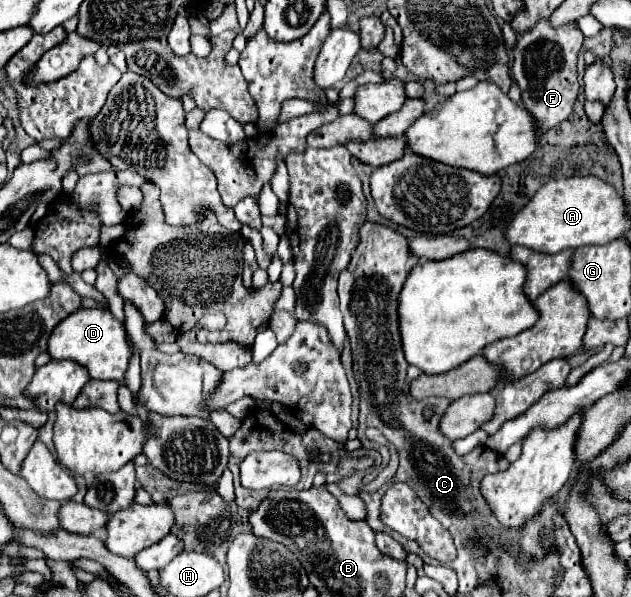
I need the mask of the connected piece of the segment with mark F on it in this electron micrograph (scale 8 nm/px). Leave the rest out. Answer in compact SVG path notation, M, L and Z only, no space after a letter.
M541 20L533 30L525 34L517 34L517 46L513 50L513 78L521 88L523 106L531 114L531 118L537 120L537 134L543 136L553 126L561 124L573 110L577 92L579 92L579 80L577 80L577 54L583 46L583 34L577 30L575 22L565 24L561 28L553 28L549 20Z

